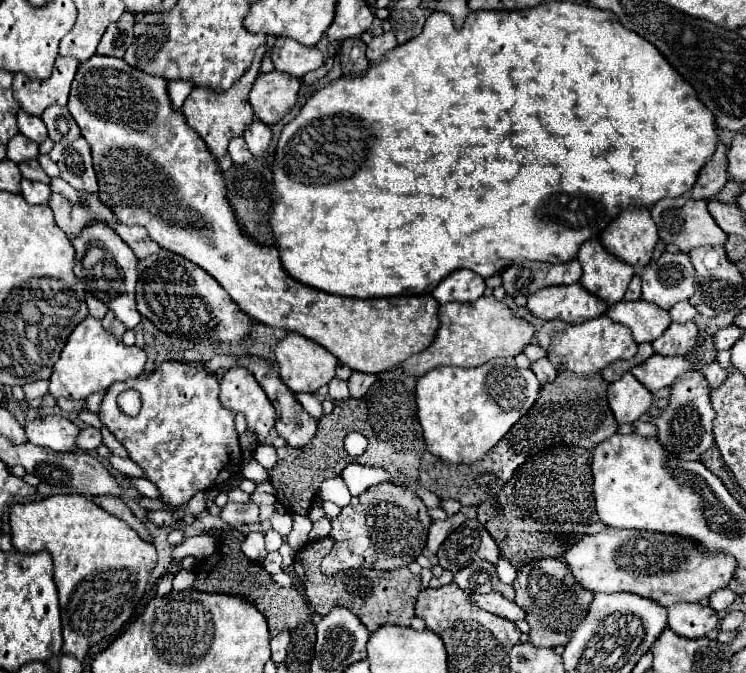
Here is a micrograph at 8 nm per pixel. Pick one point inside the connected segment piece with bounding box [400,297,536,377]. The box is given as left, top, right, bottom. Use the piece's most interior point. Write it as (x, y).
(470, 334)

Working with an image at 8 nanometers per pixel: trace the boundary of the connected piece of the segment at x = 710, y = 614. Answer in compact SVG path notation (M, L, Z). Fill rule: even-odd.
M676 603L668 609L668 627L680 637L700 639L718 627L718 615L700 603Z

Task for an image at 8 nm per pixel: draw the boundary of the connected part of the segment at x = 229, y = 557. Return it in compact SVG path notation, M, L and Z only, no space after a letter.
M238 529L228 531L228 535L220 541L218 549L206 557L196 561L194 565L194 575L196 581L192 585L192 589L196 591L204 591L204 593L224 593L224 595L234 595L234 597L242 597L248 603L252 603L268 621L268 629L270 629L270 637L276 637L282 631L292 631L302 623L312 621L314 617L314 609L308 605L308 601L304 599L304 595L296 589L284 589L280 587L268 573L266 569L248 559L240 545L244 541L244 533Z

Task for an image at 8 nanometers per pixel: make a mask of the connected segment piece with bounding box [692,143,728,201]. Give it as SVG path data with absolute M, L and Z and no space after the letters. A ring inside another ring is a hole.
M718 143L716 153L712 155L712 159L702 167L698 181L692 187L692 199L712 199L728 181L728 173L726 173L726 147L722 143Z

